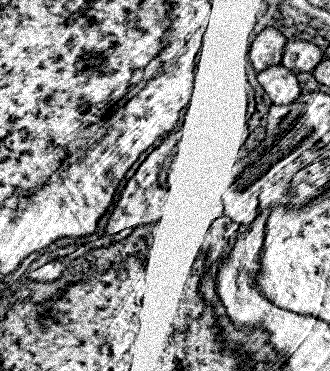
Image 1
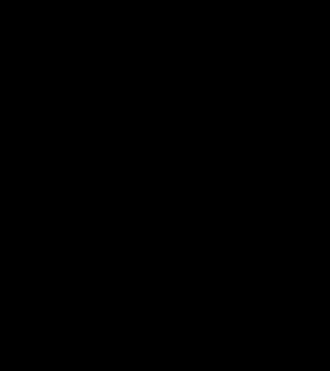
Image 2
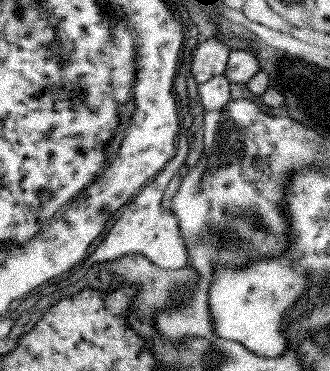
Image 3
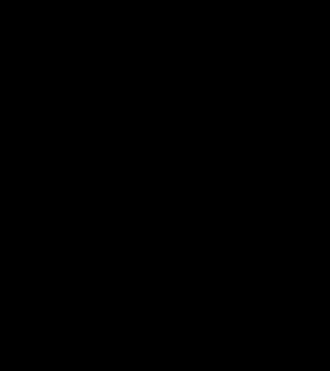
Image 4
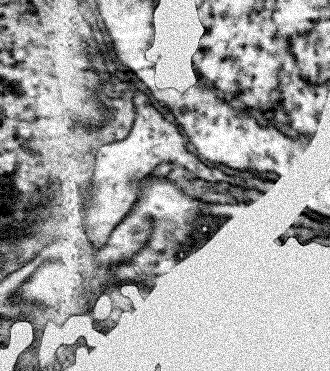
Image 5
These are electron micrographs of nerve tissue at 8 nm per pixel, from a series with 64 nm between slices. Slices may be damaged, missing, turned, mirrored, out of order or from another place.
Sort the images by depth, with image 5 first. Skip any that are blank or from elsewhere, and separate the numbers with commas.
5, 3, 1

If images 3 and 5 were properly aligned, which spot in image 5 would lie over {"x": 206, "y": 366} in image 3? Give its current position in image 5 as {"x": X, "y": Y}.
{"x": 20, "y": 237}

